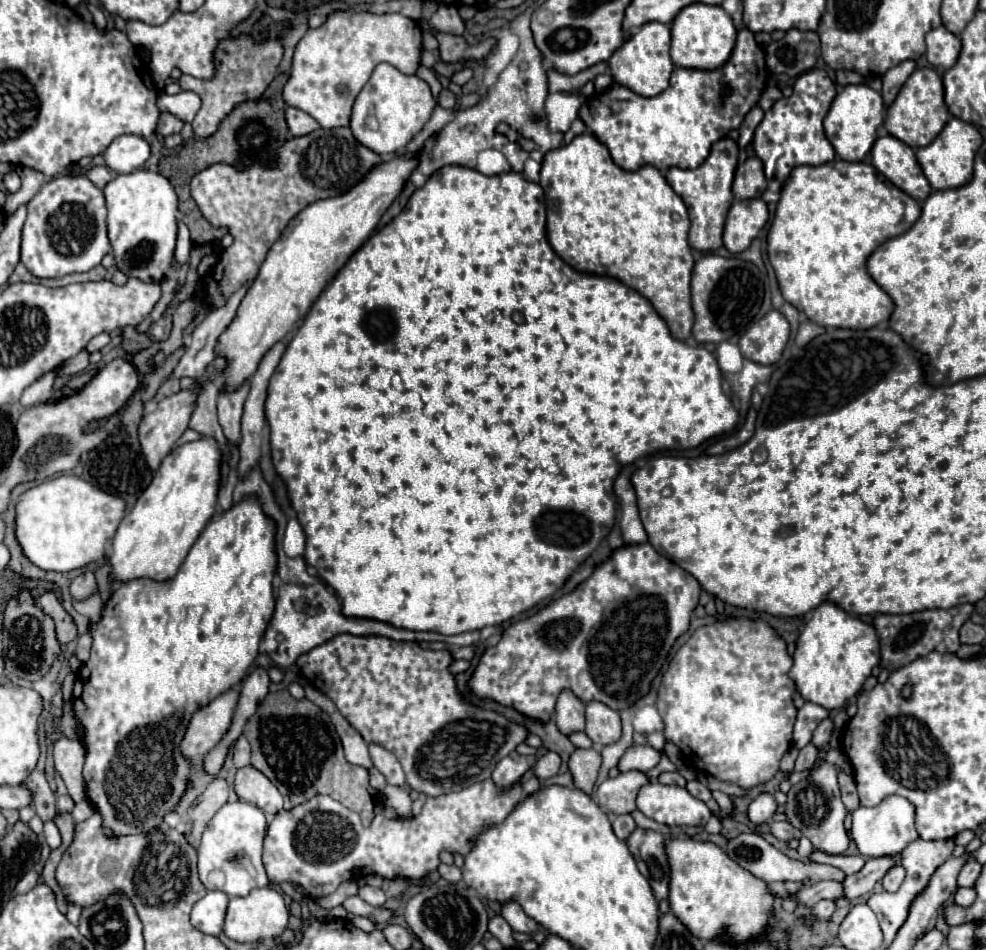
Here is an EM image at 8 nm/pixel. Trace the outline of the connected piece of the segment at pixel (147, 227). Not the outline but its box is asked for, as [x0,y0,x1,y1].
[104,170,178,282]

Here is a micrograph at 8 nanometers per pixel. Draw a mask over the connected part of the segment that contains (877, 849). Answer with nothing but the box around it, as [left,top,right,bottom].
[850,796,918,858]

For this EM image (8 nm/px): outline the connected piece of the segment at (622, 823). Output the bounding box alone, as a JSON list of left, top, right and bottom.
[612,814,636,840]

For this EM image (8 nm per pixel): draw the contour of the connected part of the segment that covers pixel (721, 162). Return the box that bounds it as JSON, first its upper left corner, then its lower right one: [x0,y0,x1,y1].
[666,137,738,252]

